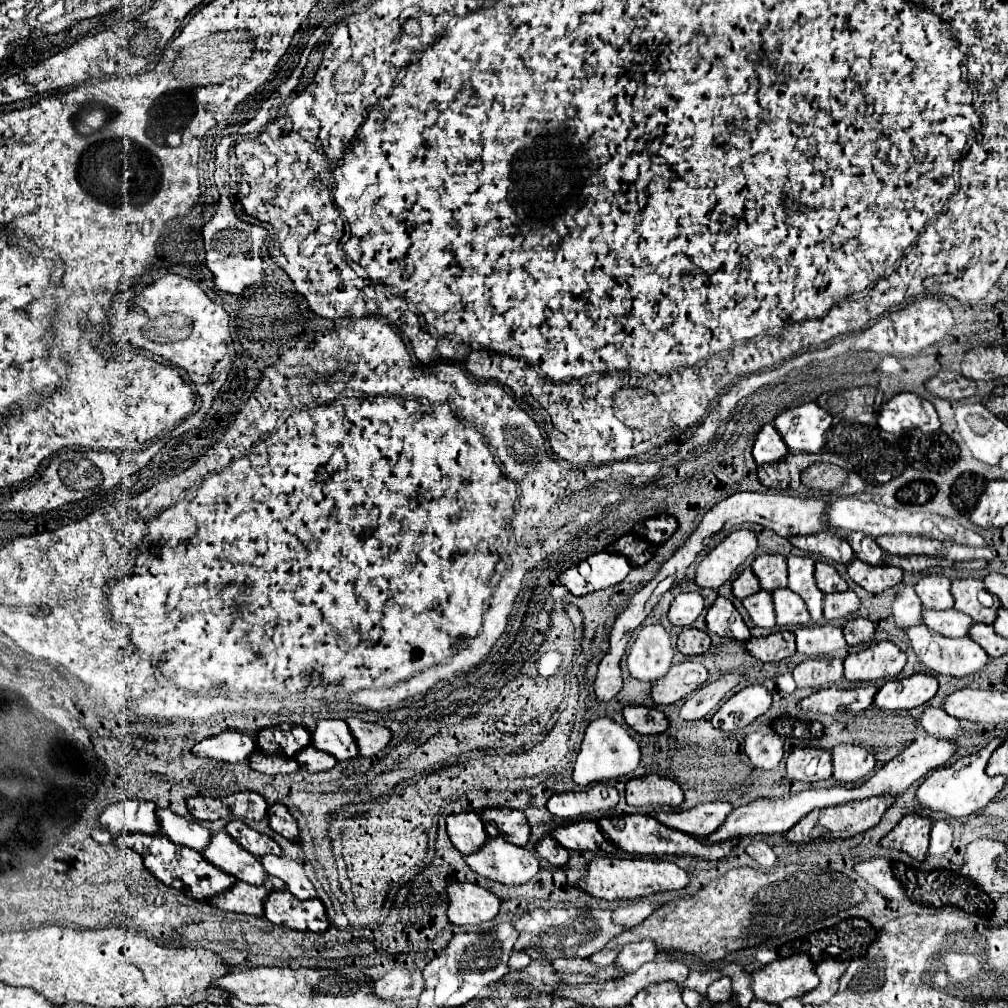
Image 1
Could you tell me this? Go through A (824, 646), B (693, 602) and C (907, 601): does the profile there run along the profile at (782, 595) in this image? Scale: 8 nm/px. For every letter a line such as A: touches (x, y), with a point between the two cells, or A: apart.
A: touches (801, 625)
B: apart
C: apart

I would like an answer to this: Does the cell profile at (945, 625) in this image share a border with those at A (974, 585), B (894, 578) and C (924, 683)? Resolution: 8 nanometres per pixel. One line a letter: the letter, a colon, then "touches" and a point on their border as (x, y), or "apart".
A: touches (964, 612)
B: apart
C: apart

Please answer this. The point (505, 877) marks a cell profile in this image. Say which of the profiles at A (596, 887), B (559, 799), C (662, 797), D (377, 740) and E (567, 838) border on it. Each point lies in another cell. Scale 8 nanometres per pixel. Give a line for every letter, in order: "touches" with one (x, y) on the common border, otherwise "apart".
A: apart
B: apart
C: apart
D: apart
E: apart

